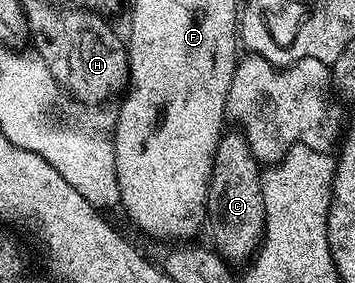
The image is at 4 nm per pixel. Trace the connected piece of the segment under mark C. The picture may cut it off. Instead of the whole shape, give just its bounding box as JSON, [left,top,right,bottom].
[205,131,266,263]

